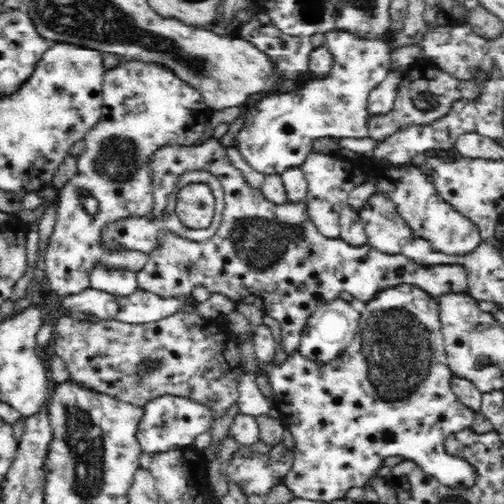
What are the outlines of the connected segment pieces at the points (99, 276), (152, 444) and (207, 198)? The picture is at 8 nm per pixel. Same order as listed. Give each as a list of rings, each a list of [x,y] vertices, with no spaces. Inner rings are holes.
[[[96,266],[96,270],[90,274],[90,284],[90,288],[103,290],[118,298],[128,297],[139,288],[136,273],[130,270],[107,270],[101,266]]]
[[[172,395],[153,398],[143,406],[142,418],[138,422],[136,439],[142,452],[158,454],[168,450],[192,447],[196,437],[210,431],[214,415],[208,407],[188,398]]]
[[[198,183],[189,184],[178,191],[175,212],[188,229],[204,229],[213,220],[215,198],[209,188]]]

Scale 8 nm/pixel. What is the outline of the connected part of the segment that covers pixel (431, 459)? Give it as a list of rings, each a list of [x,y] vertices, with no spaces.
[[[398,284],[398,286],[390,286],[380,290],[376,297],[366,302],[366,308],[361,313],[359,330],[356,332],[354,340],[348,345],[348,348],[334,362],[327,365],[316,365],[314,361],[305,359],[304,356],[296,352],[288,355],[283,363],[277,361],[271,365],[264,365],[259,362],[260,375],[266,375],[275,394],[275,398],[271,401],[272,406],[279,412],[279,420],[282,421],[291,432],[295,440],[293,448],[295,457],[291,471],[284,477],[283,483],[292,491],[296,498],[306,500],[320,501],[330,503],[338,498],[345,498],[350,488],[358,486],[365,487],[368,482],[376,476],[376,471],[383,465],[385,458],[390,456],[404,456],[406,460],[415,462],[421,469],[430,476],[437,478],[446,486],[473,486],[476,471],[464,459],[454,458],[449,455],[445,449],[445,442],[451,434],[455,432],[470,429],[472,422],[476,420],[478,411],[468,408],[462,404],[458,397],[452,392],[451,379],[453,373],[449,367],[448,359],[445,353],[443,334],[441,333],[441,322],[439,321],[438,298],[428,294],[418,285]]]

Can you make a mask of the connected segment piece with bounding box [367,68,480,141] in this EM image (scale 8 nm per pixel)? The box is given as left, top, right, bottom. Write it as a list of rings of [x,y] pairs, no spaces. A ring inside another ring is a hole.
[[[436,68],[434,78],[424,76],[420,80],[404,80],[404,82],[400,83],[392,110],[386,114],[369,118],[367,122],[368,137],[383,141],[400,128],[405,129],[406,126],[410,125],[419,125],[421,127],[430,124],[438,120],[438,118],[445,117],[456,101],[465,102],[464,98],[476,98],[478,94],[480,94],[478,82],[458,80],[448,72],[438,72],[438,68]]]

